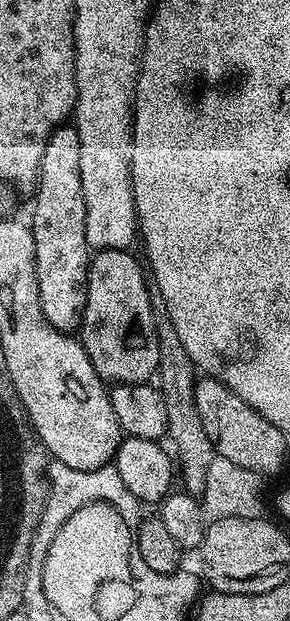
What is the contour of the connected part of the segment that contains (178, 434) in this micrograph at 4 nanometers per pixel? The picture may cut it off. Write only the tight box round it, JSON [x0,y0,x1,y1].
[155,320,215,498]

